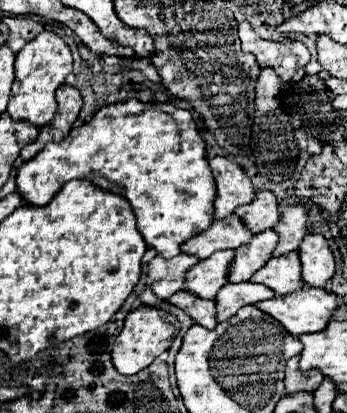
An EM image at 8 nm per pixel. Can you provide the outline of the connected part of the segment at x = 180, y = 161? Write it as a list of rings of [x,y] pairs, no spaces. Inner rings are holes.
[[[128,100],[128,102],[122,102],[122,104],[110,104],[110,106],[100,108],[100,110],[92,116],[92,120],[90,120],[88,124],[82,124],[80,128],[74,128],[74,130],[70,132],[70,136],[68,136],[66,140],[62,140],[60,144],[54,144],[54,142],[52,142],[52,144],[46,144],[46,148],[40,152],[40,156],[32,158],[30,162],[24,162],[24,164],[18,168],[18,174],[16,174],[16,190],[20,192],[22,200],[24,200],[26,204],[30,204],[30,206],[46,206],[46,204],[56,196],[56,192],[58,192],[68,180],[74,180],[74,178],[88,180],[88,182],[92,182],[94,186],[98,186],[98,188],[102,188],[102,190],[106,190],[106,192],[122,194],[122,196],[130,202],[130,206],[132,206],[132,210],[134,210],[134,214],[136,214],[138,232],[142,234],[146,246],[148,246],[148,248],[154,248],[154,250],[158,252],[158,256],[162,256],[162,258],[174,258],[174,256],[180,254],[180,246],[182,246],[188,238],[196,236],[198,232],[204,232],[204,230],[212,224],[212,220],[214,220],[214,218],[212,218],[212,204],[214,204],[214,198],[216,198],[216,184],[214,184],[214,178],[212,178],[208,160],[206,160],[204,156],[206,156],[206,144],[204,144],[204,140],[200,138],[198,128],[196,128],[196,122],[194,122],[194,118],[192,118],[192,114],[190,114],[188,110],[176,108],[176,106],[170,104],[170,102],[166,102],[166,104],[144,104],[144,102],[140,102],[140,100]]]

